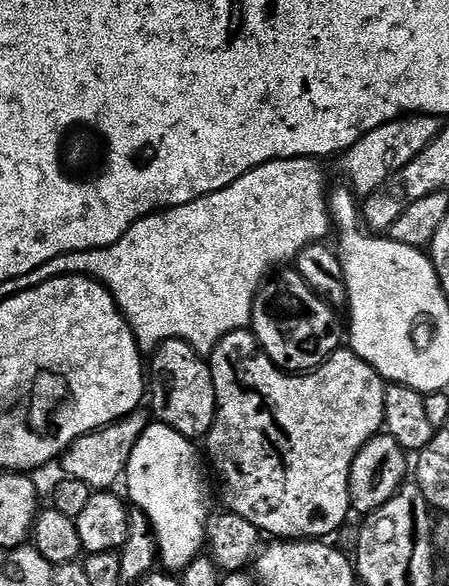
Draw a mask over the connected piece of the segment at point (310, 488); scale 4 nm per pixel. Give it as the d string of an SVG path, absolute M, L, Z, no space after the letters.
M241 329L222 336L210 354L212 380L216 390L216 416L212 422L212 429L206 436L208 455L212 458L212 467L216 470L217 477L220 478L220 495L224 498L225 505L228 506L225 508L231 514L250 521L250 525L254 525L262 533L268 534L269 531L272 537L283 537L288 541L306 541L306 517L302 517L306 513L300 513L300 511L306 511L306 505L322 505L322 489L338 489L338 475L350 477L352 462L362 449L362 445L366 445L366 441L381 434L382 428L385 426L386 380L376 371L366 369L361 360L351 357L349 352L346 353L340 353L333 359L325 358L318 366L304 373L308 375L296 375L300 373L289 373L273 363L272 358L260 348L260 343L251 330Z

